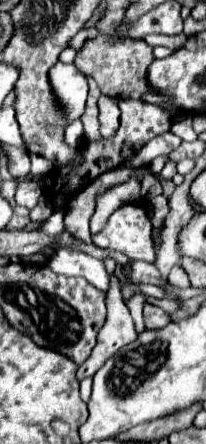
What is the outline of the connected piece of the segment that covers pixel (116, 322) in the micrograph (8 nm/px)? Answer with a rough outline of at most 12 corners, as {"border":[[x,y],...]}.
{"border":[[111,276],[107,320],[97,346],[77,370],[93,376],[119,348],[137,338],[133,318]]}

